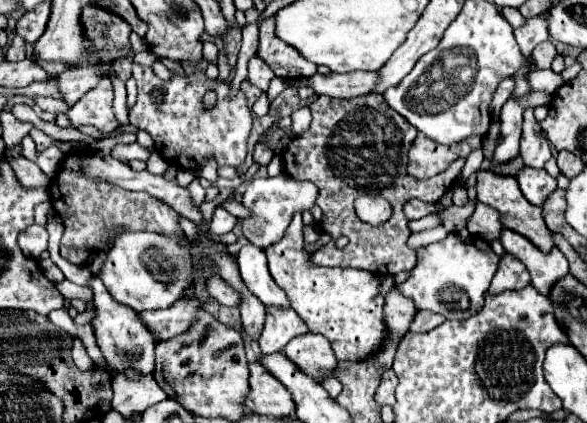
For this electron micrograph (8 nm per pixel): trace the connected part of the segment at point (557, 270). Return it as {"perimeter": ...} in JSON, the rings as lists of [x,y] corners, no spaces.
{"perimeter":[[[503,229],[501,243],[507,253],[517,257],[529,269],[531,285],[543,295],[549,295],[551,285],[555,285],[559,277],[565,277],[569,273],[567,259],[559,249],[553,249],[549,255],[543,255],[531,241],[523,239],[519,233],[513,233],[509,229]]]}

